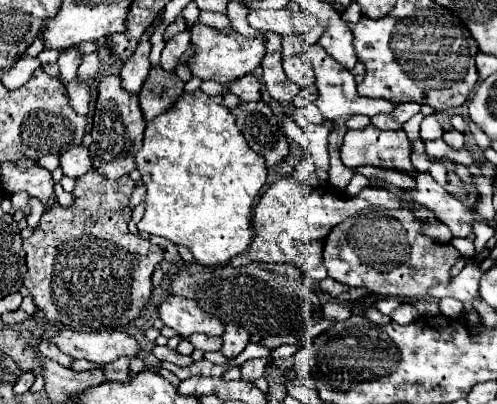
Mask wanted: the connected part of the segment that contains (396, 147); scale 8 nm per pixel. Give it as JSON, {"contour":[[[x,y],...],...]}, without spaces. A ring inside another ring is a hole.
{"contour":[[[368,125],[364,129],[348,129],[346,135],[344,135],[344,143],[340,147],[340,157],[342,157],[342,163],[352,169],[354,173],[358,173],[360,167],[364,165],[372,165],[372,167],[378,167],[378,169],[384,169],[384,171],[398,171],[398,173],[406,173],[406,175],[414,175],[414,167],[412,167],[412,161],[410,161],[410,155],[412,155],[412,149],[410,149],[410,139],[408,135],[400,129],[400,131],[382,131],[382,129],[376,129],[374,125]]]}

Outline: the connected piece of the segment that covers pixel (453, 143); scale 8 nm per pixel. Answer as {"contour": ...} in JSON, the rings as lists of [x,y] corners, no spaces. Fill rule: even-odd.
{"contour":[[[455,128],[445,131],[443,134],[443,140],[446,141],[452,149],[462,149],[462,147],[464,147],[464,135]]]}

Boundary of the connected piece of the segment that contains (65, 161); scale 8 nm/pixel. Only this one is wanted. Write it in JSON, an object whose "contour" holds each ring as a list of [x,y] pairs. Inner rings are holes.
{"contour":[[[84,145],[72,147],[72,151],[66,151],[60,157],[60,167],[64,169],[64,175],[68,177],[80,177],[86,171],[92,169],[92,159],[90,159],[90,149]]]}

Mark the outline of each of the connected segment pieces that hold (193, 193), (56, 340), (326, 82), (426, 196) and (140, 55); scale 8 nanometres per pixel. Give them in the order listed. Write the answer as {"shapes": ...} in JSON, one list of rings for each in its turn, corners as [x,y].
{"shapes":[[[[202,91],[182,95],[170,111],[146,123],[144,145],[134,157],[146,187],[146,211],[138,223],[138,231],[160,235],[174,245],[188,247],[194,259],[204,267],[226,265],[230,257],[252,243],[256,235],[252,227],[252,207],[268,177],[266,161],[248,147],[234,117],[220,101],[222,97],[210,97]]],[[[60,329],[54,333],[48,343],[54,343],[66,355],[74,359],[88,359],[94,363],[112,363],[114,359],[126,355],[138,355],[136,339],[124,331],[70,331]]],[[[318,43],[306,45],[304,55],[308,57],[308,61],[312,63],[312,67],[316,71],[318,99],[314,101],[314,104],[322,111],[322,115],[326,119],[338,119],[338,117],[344,117],[344,115],[350,115],[350,113],[362,113],[362,115],[372,117],[376,113],[390,113],[394,109],[394,105],[384,101],[384,99],[362,99],[356,93],[356,81],[354,81],[352,73],[348,69],[344,69],[332,55],[328,55],[326,49],[320,47]]],[[[418,171],[418,187],[412,197],[426,205],[440,221],[444,221],[456,237],[468,237],[472,233],[474,211],[456,201],[444,187],[440,187],[428,171]]],[[[156,17],[154,25],[148,27],[148,31],[144,31],[144,35],[140,37],[138,41],[138,47],[136,51],[124,61],[124,67],[120,71],[120,77],[122,77],[122,85],[126,91],[138,95],[140,91],[140,85],[144,83],[144,79],[148,77],[148,71],[150,71],[150,61],[148,61],[148,53],[150,53],[150,37],[152,37],[152,31],[162,23],[162,17]]]]}

